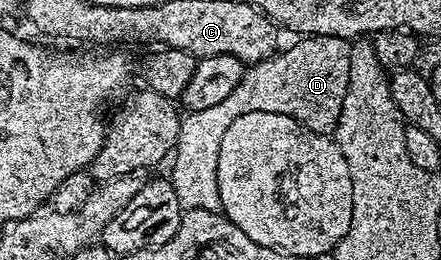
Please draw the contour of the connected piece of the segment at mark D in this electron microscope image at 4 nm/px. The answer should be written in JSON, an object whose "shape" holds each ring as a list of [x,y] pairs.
{"shape":[[[307,35],[300,41],[303,42],[301,42],[300,45],[293,46],[288,53],[279,51],[276,52],[274,57],[267,58],[266,61],[254,62],[254,64],[244,72],[241,83],[237,87],[237,91],[233,91],[233,95],[229,95],[229,99],[225,99],[222,103],[216,103],[213,107],[205,107],[205,111],[201,111],[200,113],[188,112],[186,116],[182,118],[179,126],[179,144],[176,145],[173,150],[173,160],[170,162],[170,165],[172,164],[171,174],[169,174],[169,180],[171,184],[175,186],[175,190],[177,191],[177,199],[179,200],[180,206],[186,207],[187,209],[208,209],[214,213],[220,212],[222,201],[221,191],[219,190],[219,184],[217,183],[217,163],[219,162],[218,145],[221,143],[221,139],[225,139],[225,131],[230,127],[230,124],[241,115],[249,115],[254,111],[254,109],[257,111],[273,111],[277,115],[289,115],[290,117],[296,117],[296,119],[303,122],[308,129],[312,129],[315,133],[325,133],[328,135],[334,134],[335,124],[339,121],[343,100],[345,99],[347,88],[350,83],[349,69],[351,67],[351,45],[346,37],[317,37],[314,35]]]}

